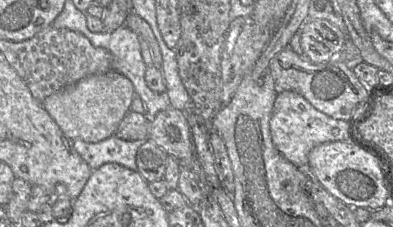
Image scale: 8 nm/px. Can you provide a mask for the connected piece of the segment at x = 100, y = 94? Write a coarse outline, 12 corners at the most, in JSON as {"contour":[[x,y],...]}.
{"contour":[[110,70],[42,104],[68,138],[97,143],[130,111],[133,83]]}

